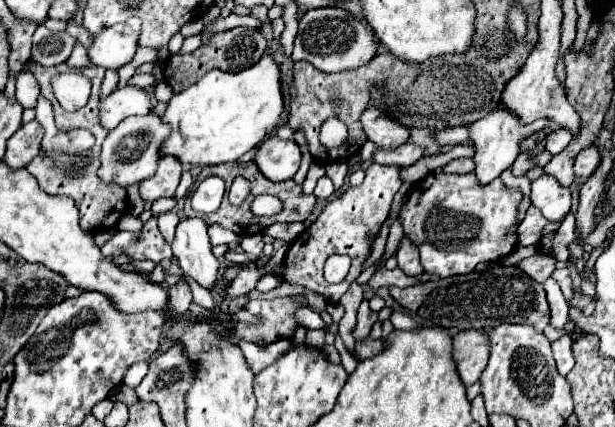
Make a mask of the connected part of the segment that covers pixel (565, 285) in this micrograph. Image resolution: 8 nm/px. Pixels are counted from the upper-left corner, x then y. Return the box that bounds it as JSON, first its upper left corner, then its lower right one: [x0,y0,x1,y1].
[551,267,573,299]

